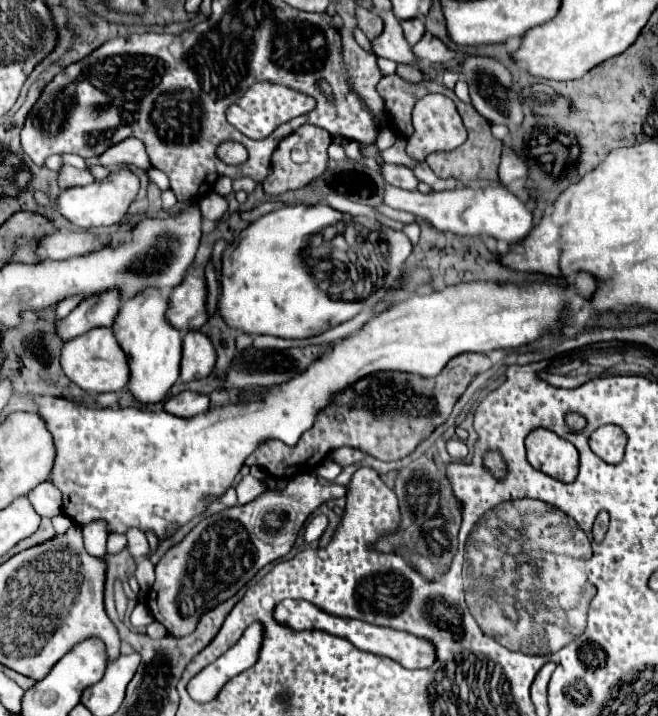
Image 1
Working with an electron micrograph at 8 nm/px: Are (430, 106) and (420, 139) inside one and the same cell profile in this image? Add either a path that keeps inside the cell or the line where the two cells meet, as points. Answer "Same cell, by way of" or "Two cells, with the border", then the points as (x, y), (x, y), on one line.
Same cell, by way of (419, 122)

